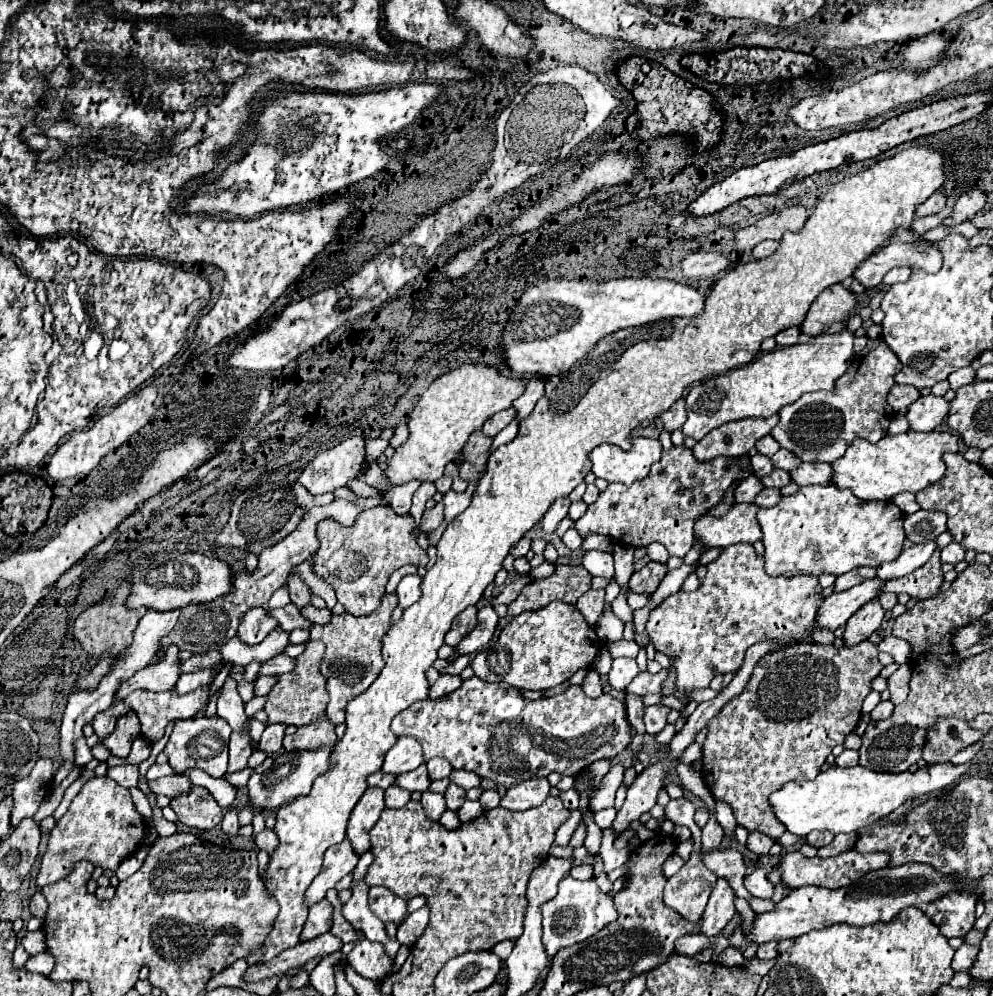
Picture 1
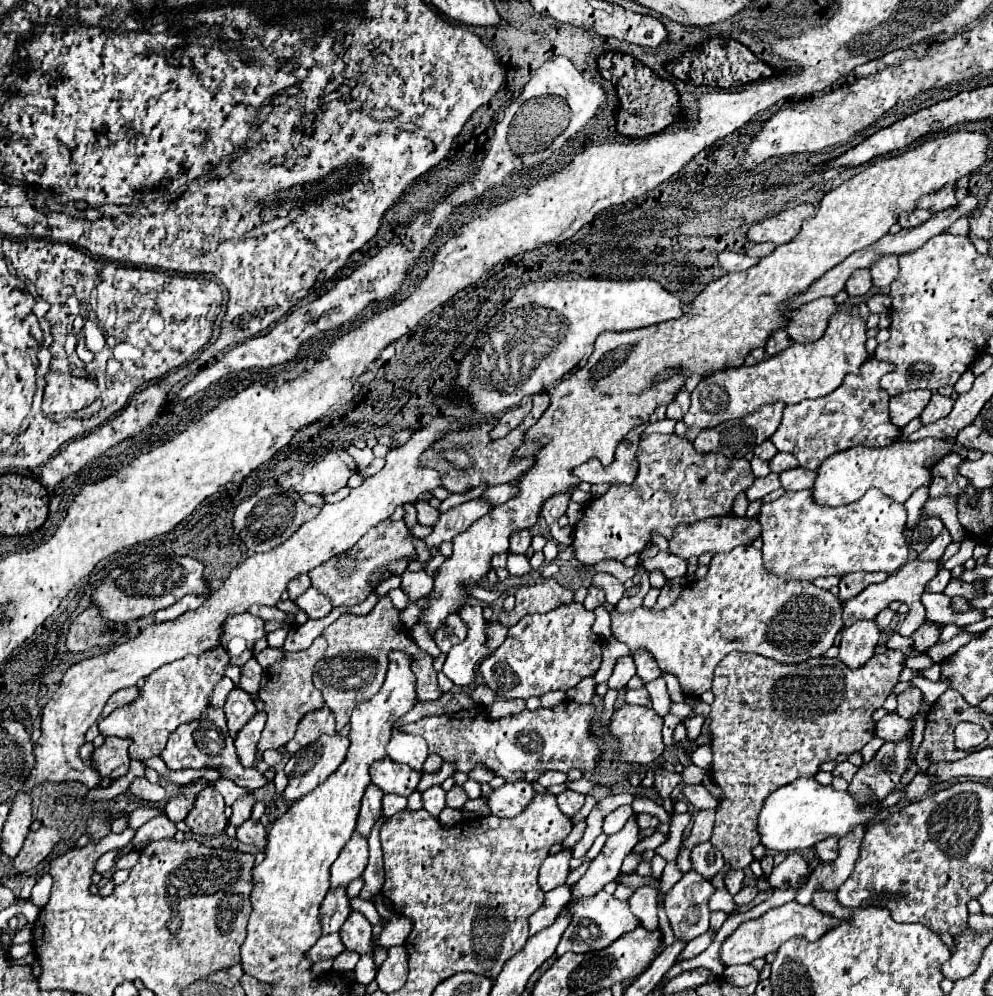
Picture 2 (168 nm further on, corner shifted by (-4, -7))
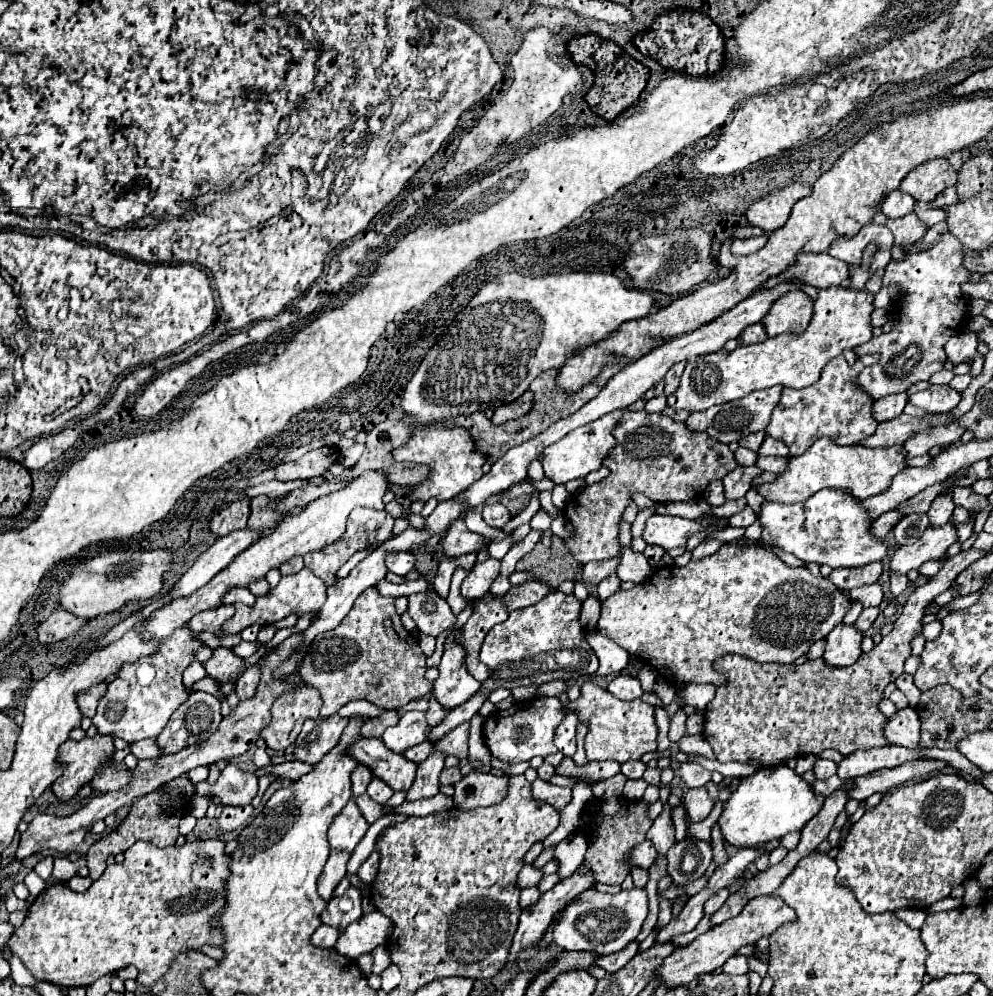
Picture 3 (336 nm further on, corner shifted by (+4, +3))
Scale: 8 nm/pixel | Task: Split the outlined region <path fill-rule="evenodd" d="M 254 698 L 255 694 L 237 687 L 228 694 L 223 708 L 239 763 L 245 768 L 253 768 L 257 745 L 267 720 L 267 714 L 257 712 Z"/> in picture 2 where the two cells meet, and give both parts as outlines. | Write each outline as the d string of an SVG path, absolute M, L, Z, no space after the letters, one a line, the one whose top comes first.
M239 687L232 689L223 711L227 719L227 726L229 735L235 738L238 731L245 727L257 713L256 701L254 701L255 694L248 693Z
M257 712L247 725L238 731L234 738L234 747L242 767L253 768L257 745L264 730L267 714Z

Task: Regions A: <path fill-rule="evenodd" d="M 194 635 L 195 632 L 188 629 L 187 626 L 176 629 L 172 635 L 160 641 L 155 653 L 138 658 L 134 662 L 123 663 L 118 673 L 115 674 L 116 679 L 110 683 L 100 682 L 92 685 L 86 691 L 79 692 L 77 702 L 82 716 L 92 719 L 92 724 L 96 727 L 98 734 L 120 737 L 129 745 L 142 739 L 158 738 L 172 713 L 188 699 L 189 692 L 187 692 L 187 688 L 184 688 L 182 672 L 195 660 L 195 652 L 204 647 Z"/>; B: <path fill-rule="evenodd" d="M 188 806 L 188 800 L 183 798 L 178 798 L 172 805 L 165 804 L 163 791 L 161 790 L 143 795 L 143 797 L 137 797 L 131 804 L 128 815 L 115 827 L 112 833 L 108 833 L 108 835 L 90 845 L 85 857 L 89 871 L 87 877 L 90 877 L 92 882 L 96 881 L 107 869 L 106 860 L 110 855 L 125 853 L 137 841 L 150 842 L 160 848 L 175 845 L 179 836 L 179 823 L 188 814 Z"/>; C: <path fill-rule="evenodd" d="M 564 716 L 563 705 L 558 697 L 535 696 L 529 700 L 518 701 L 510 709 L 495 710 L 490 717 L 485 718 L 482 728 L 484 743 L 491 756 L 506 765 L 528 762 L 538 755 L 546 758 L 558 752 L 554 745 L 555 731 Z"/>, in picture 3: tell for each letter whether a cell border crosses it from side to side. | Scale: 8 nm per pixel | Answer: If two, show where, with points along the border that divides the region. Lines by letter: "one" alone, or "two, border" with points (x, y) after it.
A: two, border (107, 683), (98, 701), (92, 718)
B: one
C: one

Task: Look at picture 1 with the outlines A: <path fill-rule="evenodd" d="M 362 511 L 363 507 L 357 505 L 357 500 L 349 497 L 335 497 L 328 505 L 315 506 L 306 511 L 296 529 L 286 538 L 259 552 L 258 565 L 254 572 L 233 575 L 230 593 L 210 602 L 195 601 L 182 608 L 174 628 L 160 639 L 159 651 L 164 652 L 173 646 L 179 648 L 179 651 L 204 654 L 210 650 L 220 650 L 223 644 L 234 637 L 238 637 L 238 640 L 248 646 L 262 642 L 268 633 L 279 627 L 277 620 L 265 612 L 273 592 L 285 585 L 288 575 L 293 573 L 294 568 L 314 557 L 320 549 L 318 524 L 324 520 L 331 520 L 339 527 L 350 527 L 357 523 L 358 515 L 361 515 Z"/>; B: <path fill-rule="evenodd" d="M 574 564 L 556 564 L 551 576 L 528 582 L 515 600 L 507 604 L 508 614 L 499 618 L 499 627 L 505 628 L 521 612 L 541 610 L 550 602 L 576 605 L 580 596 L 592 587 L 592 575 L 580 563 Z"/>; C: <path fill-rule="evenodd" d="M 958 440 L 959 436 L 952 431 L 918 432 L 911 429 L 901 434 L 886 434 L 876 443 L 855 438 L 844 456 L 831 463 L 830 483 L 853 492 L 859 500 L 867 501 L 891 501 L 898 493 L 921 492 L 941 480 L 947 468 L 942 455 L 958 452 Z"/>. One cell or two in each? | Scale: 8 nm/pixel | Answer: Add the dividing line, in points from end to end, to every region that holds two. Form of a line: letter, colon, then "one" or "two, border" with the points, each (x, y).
A: two, border (264, 607), (250, 607), (239, 618), (236, 636)
B: one
C: one

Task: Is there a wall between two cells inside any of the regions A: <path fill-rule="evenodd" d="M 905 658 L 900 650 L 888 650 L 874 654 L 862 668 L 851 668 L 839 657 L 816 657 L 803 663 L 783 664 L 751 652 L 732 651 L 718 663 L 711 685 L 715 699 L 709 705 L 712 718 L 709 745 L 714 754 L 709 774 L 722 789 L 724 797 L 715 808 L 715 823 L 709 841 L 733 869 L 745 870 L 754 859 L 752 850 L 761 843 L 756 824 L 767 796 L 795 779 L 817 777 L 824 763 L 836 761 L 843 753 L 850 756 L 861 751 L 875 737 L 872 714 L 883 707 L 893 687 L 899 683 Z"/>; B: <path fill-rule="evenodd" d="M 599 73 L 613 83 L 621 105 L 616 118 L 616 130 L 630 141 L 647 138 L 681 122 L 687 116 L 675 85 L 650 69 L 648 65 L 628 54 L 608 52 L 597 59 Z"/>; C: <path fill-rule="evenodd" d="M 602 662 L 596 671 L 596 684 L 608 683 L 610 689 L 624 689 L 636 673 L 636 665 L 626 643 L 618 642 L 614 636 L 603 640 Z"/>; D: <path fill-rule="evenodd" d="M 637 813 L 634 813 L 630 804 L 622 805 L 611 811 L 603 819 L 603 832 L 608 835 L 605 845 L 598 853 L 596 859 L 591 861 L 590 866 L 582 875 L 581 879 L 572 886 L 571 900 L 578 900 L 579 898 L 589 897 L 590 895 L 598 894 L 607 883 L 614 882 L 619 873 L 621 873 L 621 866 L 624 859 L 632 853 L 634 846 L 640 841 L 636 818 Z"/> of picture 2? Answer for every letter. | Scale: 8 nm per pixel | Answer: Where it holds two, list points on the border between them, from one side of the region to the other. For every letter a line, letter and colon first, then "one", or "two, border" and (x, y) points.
A: one
B: one
C: two, border (630, 656), (622, 656), (615, 663), (607, 681)
D: two, border (632, 811), (624, 824), (616, 832), (608, 835)

